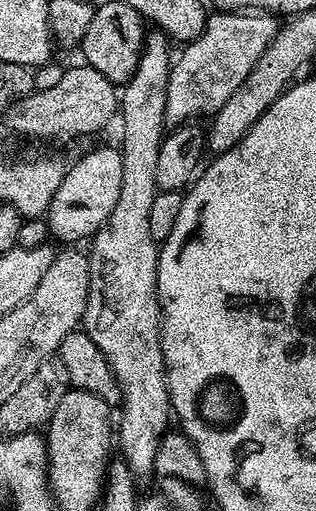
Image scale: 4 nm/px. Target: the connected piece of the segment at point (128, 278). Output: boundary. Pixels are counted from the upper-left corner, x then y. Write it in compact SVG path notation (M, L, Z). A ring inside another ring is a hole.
M155 33L145 37L138 68L118 98L122 118L124 114L122 192L114 212L90 239L90 288L82 319L83 329L98 344L102 356L106 356L120 385L124 411L118 414L118 448L124 452L123 461L140 480L152 474L158 444L169 433L168 418L170 422L173 413L160 343L162 319L160 301L156 298L158 243L150 236L150 208L154 208L158 193L158 152L166 133L166 90L174 54L168 51L168 35Z

